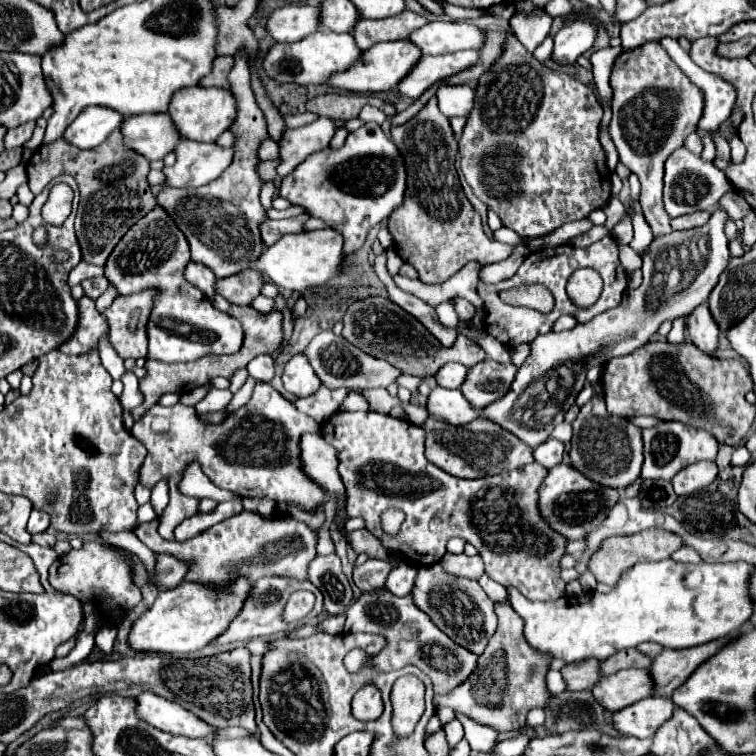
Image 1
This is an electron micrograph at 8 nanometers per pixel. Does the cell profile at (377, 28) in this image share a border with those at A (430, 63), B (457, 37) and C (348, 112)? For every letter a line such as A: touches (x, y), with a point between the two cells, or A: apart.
A: apart
B: touches (417, 29)
C: apart

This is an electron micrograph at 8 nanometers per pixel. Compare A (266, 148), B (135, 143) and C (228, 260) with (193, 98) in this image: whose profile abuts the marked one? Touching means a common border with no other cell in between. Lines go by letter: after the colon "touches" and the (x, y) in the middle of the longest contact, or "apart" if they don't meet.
A: apart
B: touches (175, 124)
C: touches (237, 106)

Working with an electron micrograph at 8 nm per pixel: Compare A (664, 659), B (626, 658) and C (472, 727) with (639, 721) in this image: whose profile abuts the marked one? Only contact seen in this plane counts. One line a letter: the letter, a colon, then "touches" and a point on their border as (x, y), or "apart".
A: touches (662, 696)
B: apart
C: apart

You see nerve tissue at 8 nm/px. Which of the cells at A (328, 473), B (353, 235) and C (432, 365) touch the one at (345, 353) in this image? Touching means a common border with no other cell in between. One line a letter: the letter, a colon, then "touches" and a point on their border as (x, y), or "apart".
A: apart
B: apart
C: touches (372, 354)

